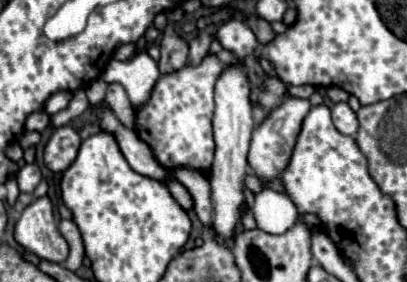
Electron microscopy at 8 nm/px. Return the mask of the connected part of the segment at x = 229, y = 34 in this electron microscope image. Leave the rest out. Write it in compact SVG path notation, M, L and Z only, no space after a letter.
M228 20L226 24L220 26L216 36L220 36L222 48L230 52L246 52L246 50L250 52L258 46L254 32L240 20Z

